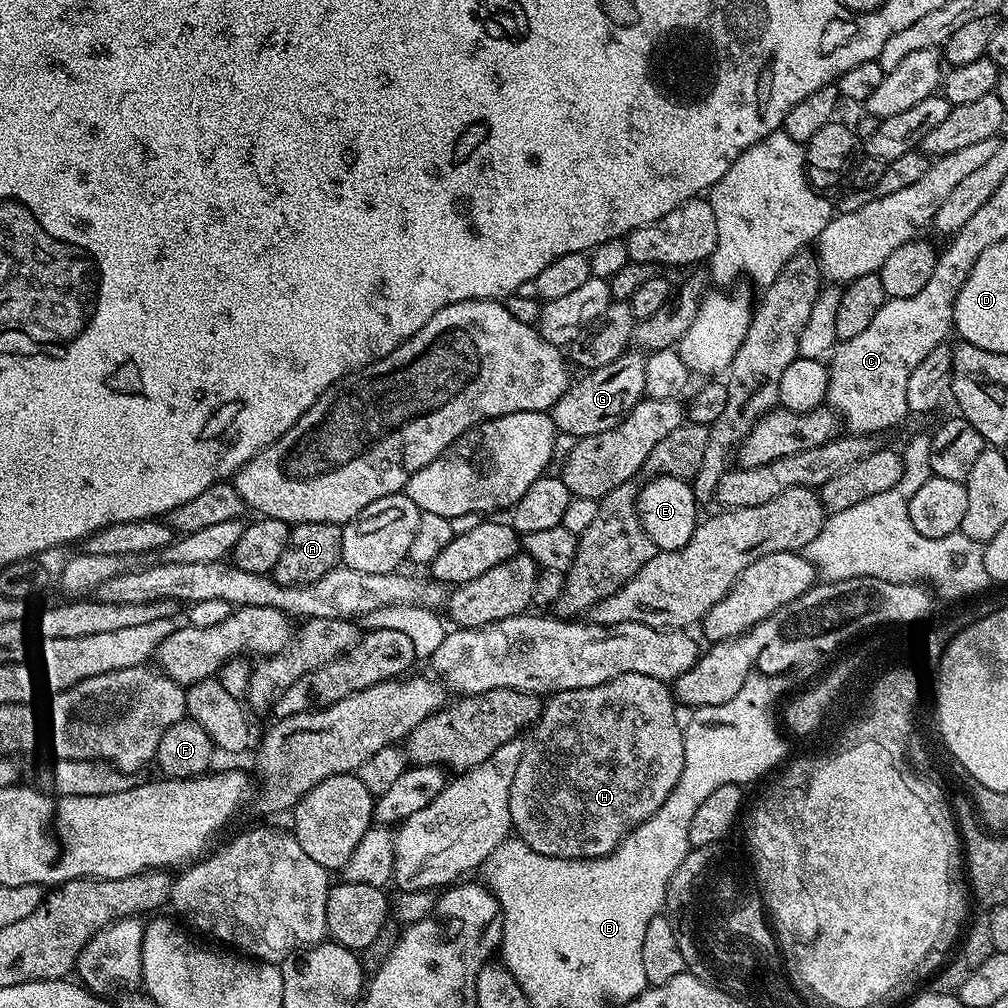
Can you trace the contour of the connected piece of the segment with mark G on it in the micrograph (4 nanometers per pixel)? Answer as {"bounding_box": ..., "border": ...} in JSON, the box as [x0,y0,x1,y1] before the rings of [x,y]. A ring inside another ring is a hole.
{"bounding_box":[550,350,646,438],"border":[[[629,350],[620,356],[610,366],[593,368],[580,381],[569,383],[568,389],[558,398],[556,405],[550,409],[550,415],[557,433],[565,432],[577,438],[590,434],[602,434],[602,430],[610,430],[623,416],[634,410],[638,401],[645,399],[644,387],[646,386],[646,359],[639,351]]]}

